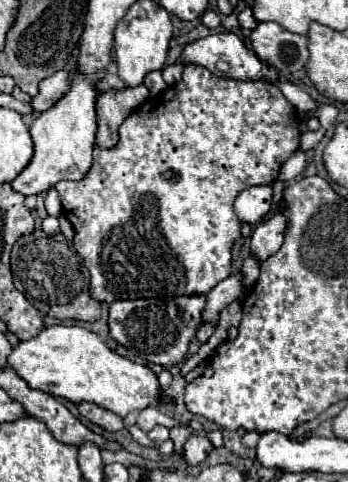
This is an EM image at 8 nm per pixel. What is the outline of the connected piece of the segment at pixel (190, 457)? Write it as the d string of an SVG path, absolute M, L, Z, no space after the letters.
M193 435L187 439L185 443L185 461L189 465L197 465L201 461L205 461L205 457L209 455L209 451L213 449L213 443L207 439L207 437L201 437L201 435Z

